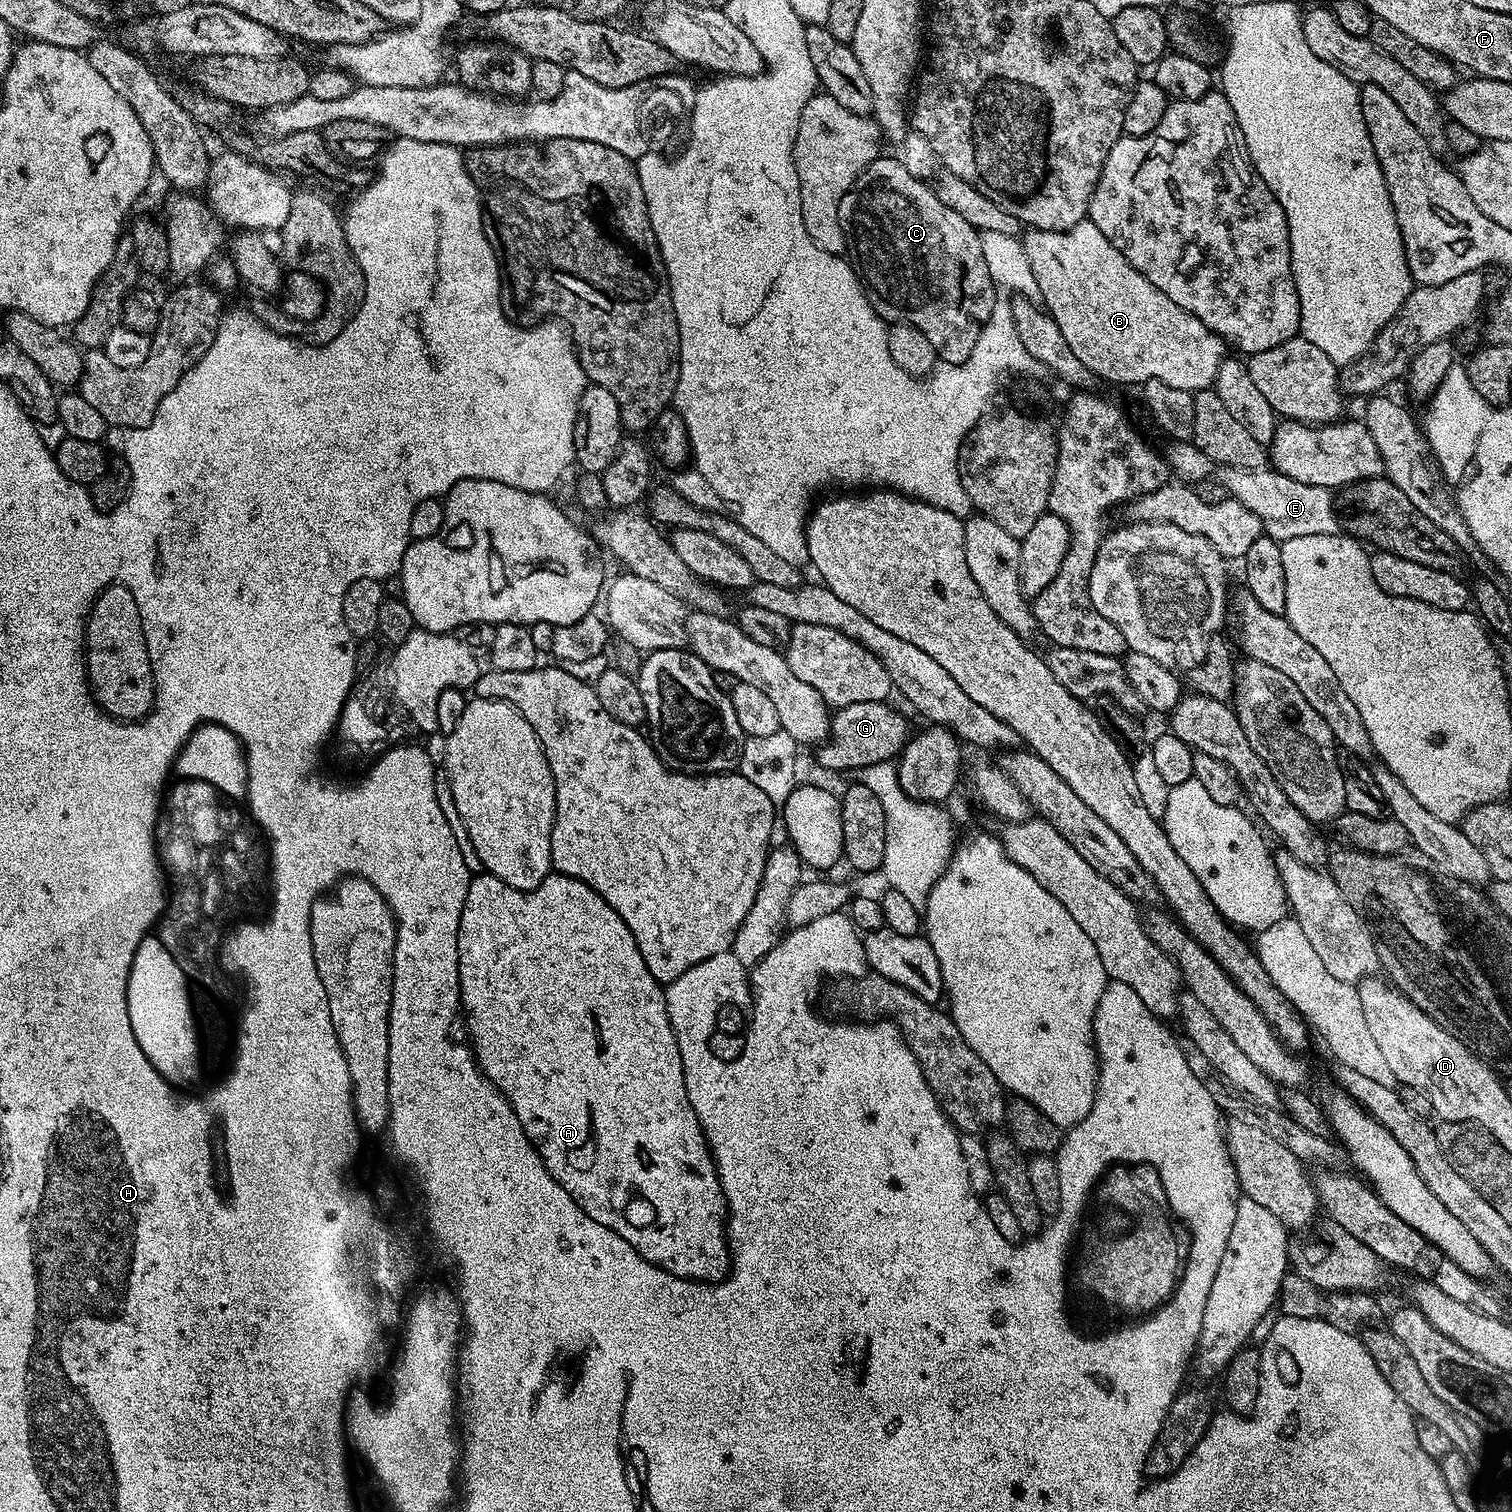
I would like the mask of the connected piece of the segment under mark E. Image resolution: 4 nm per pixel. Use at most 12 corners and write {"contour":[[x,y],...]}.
{"contour":[[1217,467],[1273,540],[1337,534],[1333,493],[1271,467]]}

